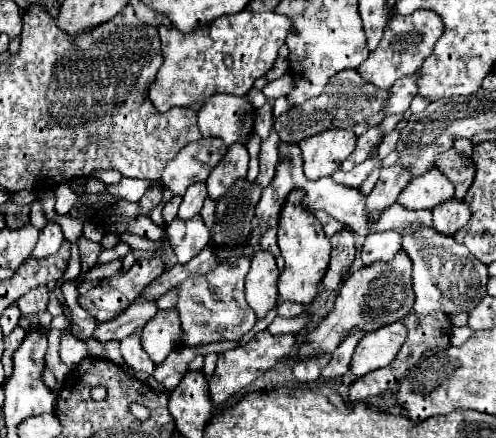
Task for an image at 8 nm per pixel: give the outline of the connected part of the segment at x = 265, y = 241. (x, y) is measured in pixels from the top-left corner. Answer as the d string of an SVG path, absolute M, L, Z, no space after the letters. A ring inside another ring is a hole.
M271 225L267 231L265 231L265 235L261 237L261 241L259 241L259 247L261 249L269 249L269 251L273 251L273 249L277 249L277 229L275 229L275 225Z

